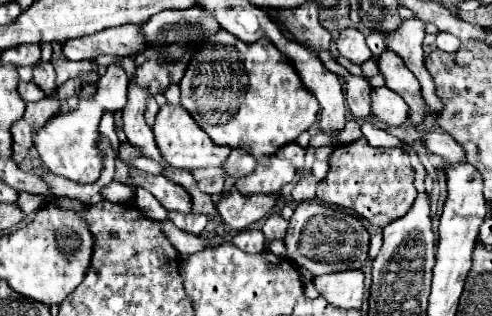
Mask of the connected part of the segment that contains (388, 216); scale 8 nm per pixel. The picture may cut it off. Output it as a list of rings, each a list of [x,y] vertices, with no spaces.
[[[366,138],[334,148],[334,154],[330,156],[330,172],[316,190],[318,202],[354,210],[374,226],[386,226],[402,218],[414,204],[414,198],[414,170],[408,154],[400,148],[374,150]]]

